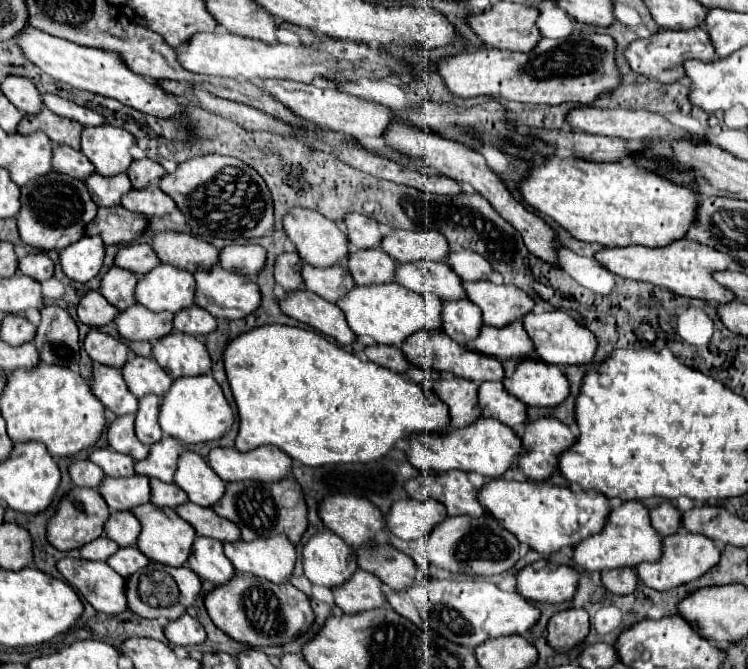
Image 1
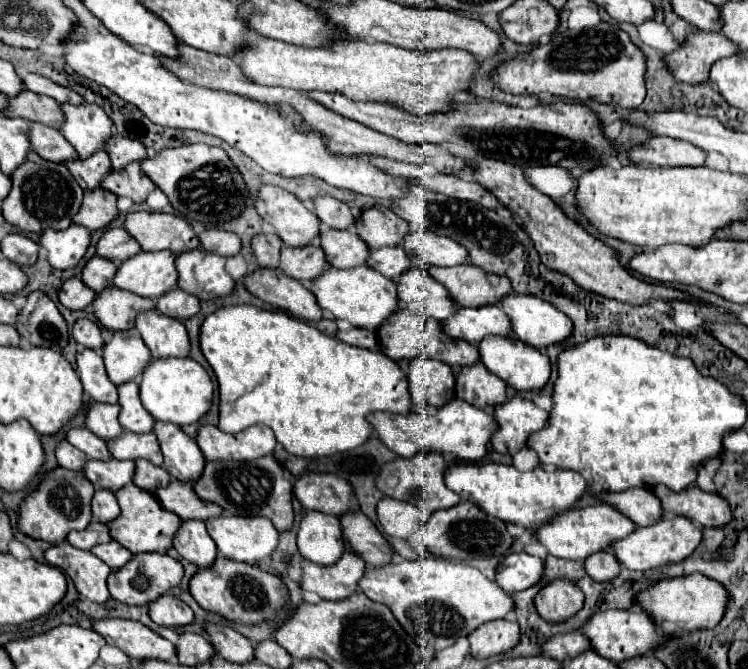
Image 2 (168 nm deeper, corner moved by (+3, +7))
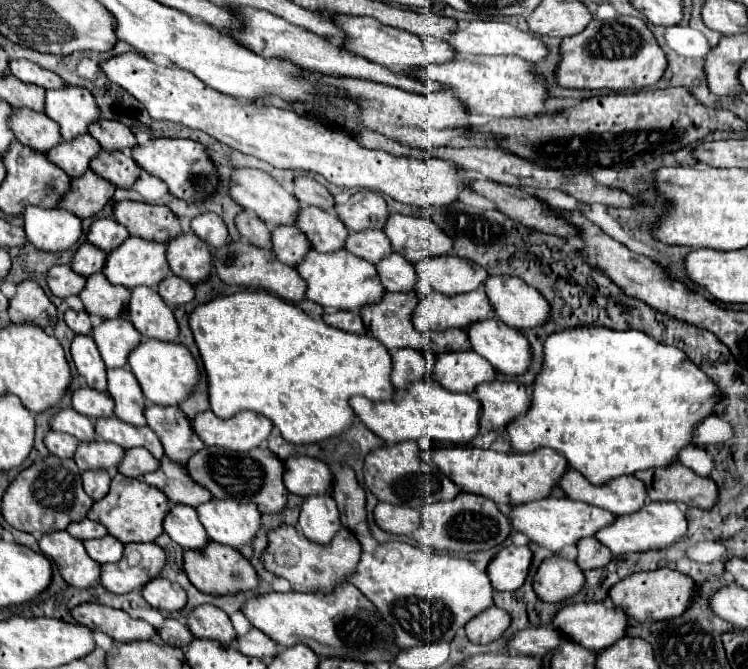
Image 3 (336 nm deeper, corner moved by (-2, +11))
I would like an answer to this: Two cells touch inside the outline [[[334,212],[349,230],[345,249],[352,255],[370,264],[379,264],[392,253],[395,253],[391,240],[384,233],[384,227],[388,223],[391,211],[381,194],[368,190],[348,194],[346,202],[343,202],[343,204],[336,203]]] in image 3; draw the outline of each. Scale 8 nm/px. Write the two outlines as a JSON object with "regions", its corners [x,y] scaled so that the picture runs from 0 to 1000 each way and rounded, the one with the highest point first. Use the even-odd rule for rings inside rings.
{"regions":[[[[492,284],[465,290],[463,302],[449,303],[447,317],[469,347],[513,345],[523,323],[509,290]]],[[[467,345],[461,372],[471,381],[483,386],[495,395],[507,395],[517,387],[528,372],[524,371],[524,362],[513,345]]]]}

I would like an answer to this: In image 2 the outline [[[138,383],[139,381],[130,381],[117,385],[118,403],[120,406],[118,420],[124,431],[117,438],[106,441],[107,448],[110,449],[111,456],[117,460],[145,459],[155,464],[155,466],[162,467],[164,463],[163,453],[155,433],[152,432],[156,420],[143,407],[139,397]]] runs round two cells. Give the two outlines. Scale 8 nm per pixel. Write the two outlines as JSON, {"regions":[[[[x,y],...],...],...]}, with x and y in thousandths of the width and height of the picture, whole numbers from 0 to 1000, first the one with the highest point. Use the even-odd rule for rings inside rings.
{"regions":[[[[174,570],[156,575],[160,607],[158,628],[166,644],[193,649],[205,643],[209,628],[191,608],[184,572],[186,570]]],[[[164,644],[156,655],[142,662],[148,682],[156,688],[194,686],[214,698],[219,692],[213,659],[203,644],[193,649]]]]}

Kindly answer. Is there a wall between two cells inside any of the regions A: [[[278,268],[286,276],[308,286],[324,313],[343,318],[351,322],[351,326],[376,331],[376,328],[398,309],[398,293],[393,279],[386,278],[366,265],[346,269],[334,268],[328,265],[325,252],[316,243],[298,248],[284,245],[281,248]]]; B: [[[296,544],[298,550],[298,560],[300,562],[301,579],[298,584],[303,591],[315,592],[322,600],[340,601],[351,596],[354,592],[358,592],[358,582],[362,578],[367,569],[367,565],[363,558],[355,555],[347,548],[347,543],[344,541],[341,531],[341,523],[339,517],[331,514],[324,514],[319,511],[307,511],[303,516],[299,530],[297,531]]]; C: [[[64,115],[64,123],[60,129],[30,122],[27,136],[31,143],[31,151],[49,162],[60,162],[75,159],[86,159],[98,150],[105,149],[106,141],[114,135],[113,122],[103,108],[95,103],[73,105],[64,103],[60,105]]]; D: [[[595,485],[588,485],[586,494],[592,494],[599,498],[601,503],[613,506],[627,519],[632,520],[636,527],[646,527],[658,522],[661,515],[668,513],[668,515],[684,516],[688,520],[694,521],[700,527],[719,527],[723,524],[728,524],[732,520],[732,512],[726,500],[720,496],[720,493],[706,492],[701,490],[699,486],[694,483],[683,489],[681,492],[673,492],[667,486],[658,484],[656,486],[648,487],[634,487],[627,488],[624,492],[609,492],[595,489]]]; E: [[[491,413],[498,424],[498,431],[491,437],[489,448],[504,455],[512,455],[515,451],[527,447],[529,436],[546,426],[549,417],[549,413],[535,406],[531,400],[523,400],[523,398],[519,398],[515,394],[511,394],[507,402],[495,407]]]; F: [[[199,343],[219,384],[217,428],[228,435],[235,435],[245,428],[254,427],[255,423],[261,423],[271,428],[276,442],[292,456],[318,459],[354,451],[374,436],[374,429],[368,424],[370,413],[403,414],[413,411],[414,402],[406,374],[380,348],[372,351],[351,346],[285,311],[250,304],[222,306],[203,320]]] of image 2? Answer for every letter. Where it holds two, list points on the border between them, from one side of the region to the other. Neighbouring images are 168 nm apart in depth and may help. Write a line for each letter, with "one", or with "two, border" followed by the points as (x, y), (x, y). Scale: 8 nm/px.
A: two, border (328, 265), (318, 275), (309, 285)
B: two, border (347, 548), (340, 554), (338, 559), (328, 565), (321, 565), (305, 557), (299, 557)
C: two, border (60, 129), (60, 133), (78, 156)
D: two, border (649, 489), (658, 497), (664, 512)
E: one
F: one

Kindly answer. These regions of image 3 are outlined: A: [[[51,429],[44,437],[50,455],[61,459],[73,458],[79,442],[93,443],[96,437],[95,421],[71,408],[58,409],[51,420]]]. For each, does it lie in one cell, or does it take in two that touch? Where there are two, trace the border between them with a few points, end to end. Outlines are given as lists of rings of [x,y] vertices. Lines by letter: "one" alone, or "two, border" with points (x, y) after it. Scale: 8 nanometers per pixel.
A: two, border (50, 429), (69, 433), (79, 441)

